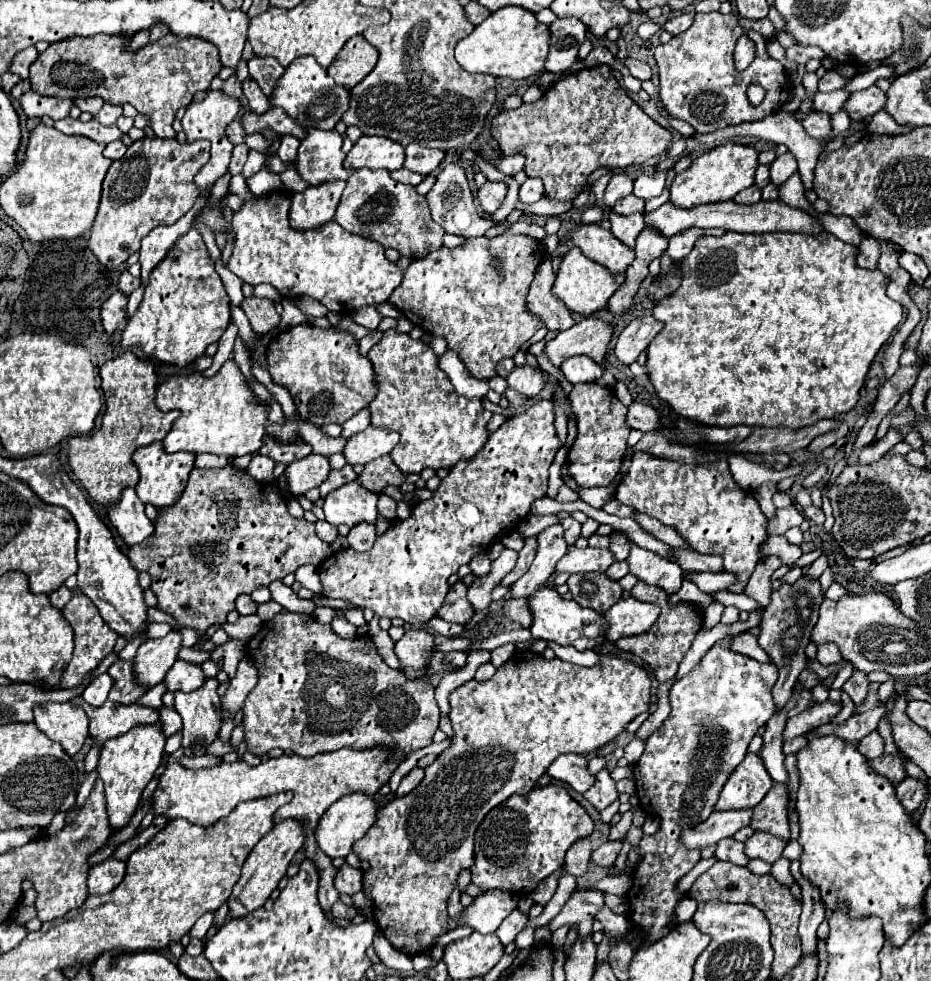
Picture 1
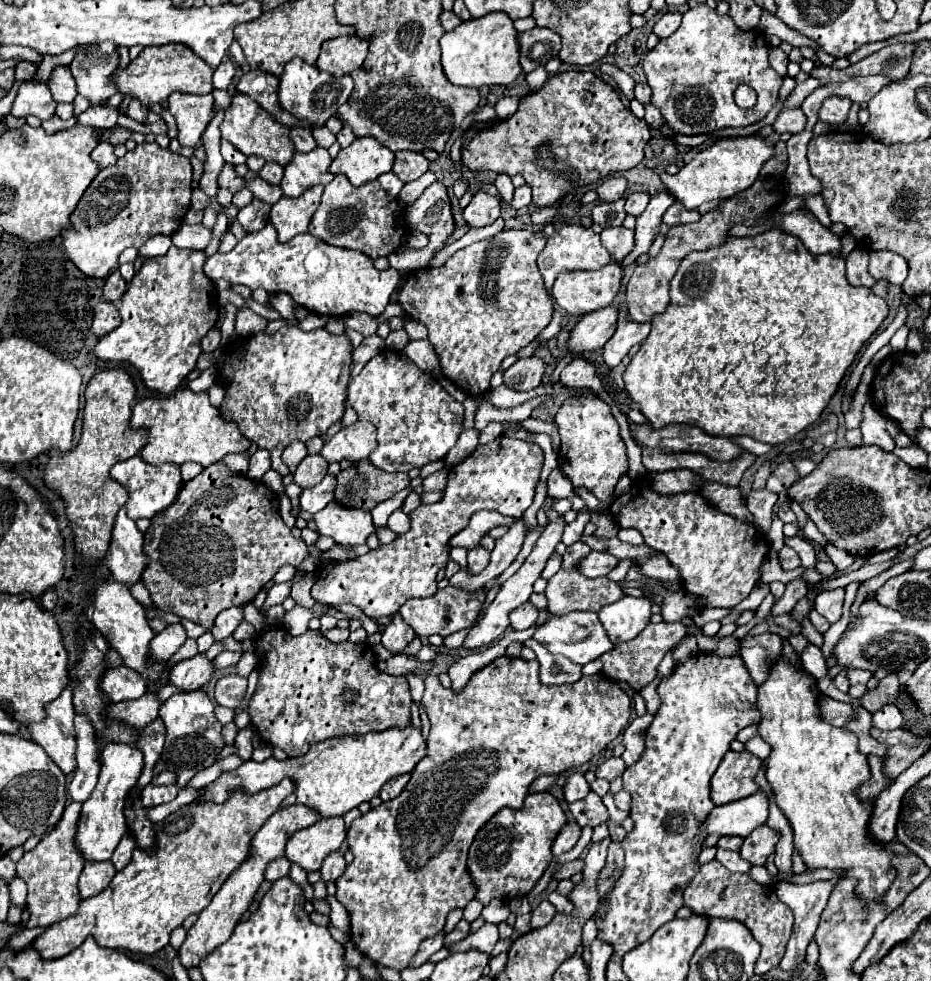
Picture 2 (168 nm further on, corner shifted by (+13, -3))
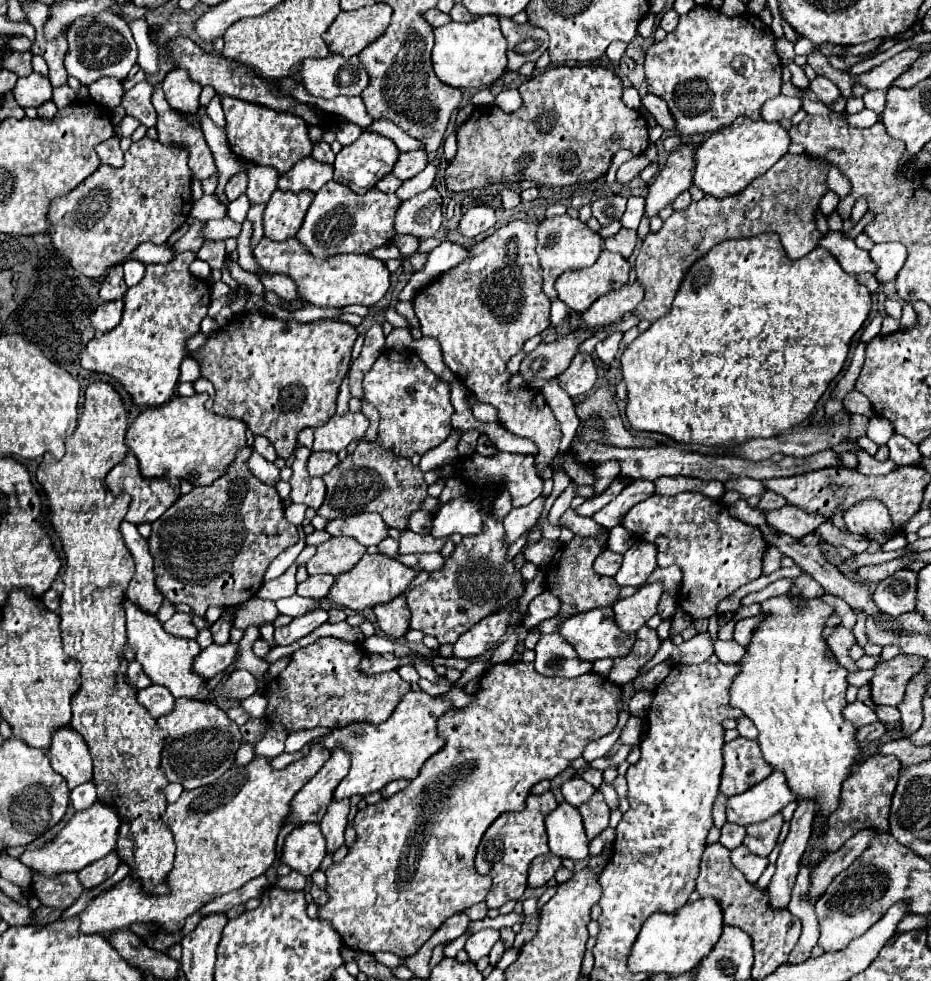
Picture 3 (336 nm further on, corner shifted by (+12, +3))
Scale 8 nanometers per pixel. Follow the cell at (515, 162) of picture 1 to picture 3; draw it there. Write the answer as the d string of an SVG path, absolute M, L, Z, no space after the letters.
M503 188L501 190L501 200L503 200L503 208L515 208L521 200L519 200L519 194L511 188Z

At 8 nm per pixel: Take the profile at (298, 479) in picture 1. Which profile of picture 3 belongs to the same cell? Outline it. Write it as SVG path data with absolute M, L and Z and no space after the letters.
M311 452L309 462L307 462L309 476L325 476L327 472L331 472L331 468L337 462L339 460L337 460L335 452Z

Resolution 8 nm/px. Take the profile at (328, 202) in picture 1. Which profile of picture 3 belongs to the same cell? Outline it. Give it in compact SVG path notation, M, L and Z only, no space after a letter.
M275 190L271 200L267 202L263 228L265 236L281 242L295 236L301 228L307 208L313 202L313 192L283 192Z

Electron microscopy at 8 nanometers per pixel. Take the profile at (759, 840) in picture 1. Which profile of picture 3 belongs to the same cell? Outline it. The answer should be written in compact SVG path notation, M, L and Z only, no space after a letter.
M775 814L769 820L763 820L757 824L749 824L743 844L757 856L769 856L777 844L781 826L783 826L781 814Z

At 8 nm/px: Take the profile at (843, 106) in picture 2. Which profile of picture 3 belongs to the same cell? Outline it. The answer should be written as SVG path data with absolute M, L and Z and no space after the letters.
M817 76L817 78L809 84L809 88L819 96L819 100L821 100L823 104L833 104L837 98L841 98L839 88L837 88L831 80L827 80L827 78L823 78L823 76Z

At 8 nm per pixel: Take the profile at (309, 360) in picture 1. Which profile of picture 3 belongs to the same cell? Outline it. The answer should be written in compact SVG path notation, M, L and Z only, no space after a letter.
M241 312L237 314L227 326L219 328L213 336L209 336L207 344L197 352L197 354L191 354L199 364L201 364L201 376L211 380L215 384L215 390L217 390L217 396L215 396L215 414L219 416L227 416L227 418L239 418L243 420L249 430L255 434L255 436L265 436L271 440L271 444L275 446L277 450L277 456L287 460L291 454L293 454L293 448L297 444L297 434L303 430L303 428L319 428L323 426L333 414L335 414L335 402L337 402L337 394L339 394L339 386L343 382L343 378L347 376L349 372L349 366L351 366L351 348L357 340L357 330L351 326L351 324L343 324L339 320L317 320L317 322L309 322L309 324L295 324L295 322L283 322L283 320L273 320L273 318L265 318L265 314L261 312L255 312L255 314L249 314L249 312Z

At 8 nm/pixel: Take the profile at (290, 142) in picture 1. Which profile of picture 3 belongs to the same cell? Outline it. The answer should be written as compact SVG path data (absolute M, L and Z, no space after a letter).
M249 166L249 186L247 186L247 196L251 200L251 204L265 204L271 194L277 190L277 182L279 182L279 172L275 172L275 168L267 168L267 166Z

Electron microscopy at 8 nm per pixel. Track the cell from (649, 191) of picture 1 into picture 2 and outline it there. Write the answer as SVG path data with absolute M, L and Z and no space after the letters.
M634 192L626 198L626 214L630 216L640 216L644 212L644 208L648 206L648 200L650 196L648 194L642 194L642 192Z

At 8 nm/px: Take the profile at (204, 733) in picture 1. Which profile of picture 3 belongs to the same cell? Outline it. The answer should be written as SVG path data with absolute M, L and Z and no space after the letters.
M177 698L173 712L157 718L159 726L167 730L165 746L161 752L161 770L169 782L183 784L185 790L213 784L225 774L241 746L239 726L227 718L227 714L207 700Z

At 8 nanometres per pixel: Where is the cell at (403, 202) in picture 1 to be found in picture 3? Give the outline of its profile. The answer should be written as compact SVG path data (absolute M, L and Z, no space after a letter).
M331 180L315 194L315 200L307 210L307 216L297 236L317 258L343 252L371 254L375 248L385 246L393 240L395 212L399 204L401 202L395 194L385 194L377 188L371 188L371 192L365 194L355 194L349 188L343 188L343 184Z

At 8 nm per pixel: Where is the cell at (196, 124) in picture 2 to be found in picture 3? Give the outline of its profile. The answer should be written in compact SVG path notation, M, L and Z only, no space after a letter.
M173 68L165 80L161 82L163 92L167 96L167 102L171 108L175 108L181 114L195 114L199 110L199 94L201 86L191 82L185 70Z

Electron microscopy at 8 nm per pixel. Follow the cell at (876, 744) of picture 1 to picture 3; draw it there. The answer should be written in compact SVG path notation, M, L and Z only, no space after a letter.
M873 754L863 764L857 766L853 776L843 782L839 808L827 818L827 830L821 836L821 844L811 854L811 866L821 862L825 854L835 852L841 844L845 844L847 838L851 838L861 828L873 826L879 832L889 830L887 818L889 818L889 808L891 808L891 796L899 780L899 770L901 770L899 760L895 760L895 756L883 756L883 754Z

